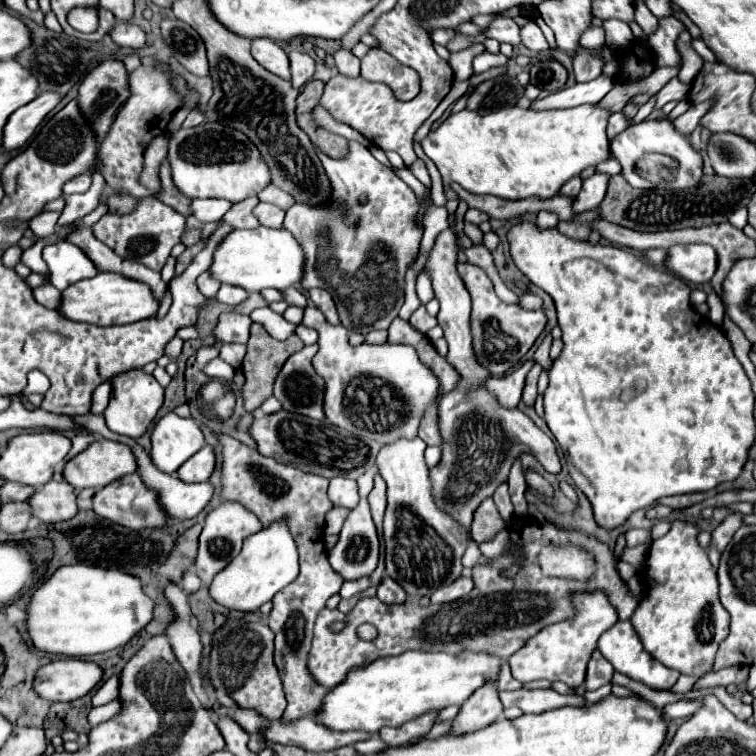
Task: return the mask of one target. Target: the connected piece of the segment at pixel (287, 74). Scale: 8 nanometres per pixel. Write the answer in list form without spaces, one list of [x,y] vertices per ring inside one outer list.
[[[255,38],[253,40],[253,48],[251,48],[253,58],[267,68],[269,72],[291,80],[291,70],[289,70],[289,58],[285,54],[285,50],[281,46],[277,46],[273,40],[267,38]]]

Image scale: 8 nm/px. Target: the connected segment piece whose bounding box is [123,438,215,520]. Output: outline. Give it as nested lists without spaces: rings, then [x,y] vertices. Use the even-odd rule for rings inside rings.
[[[125,438],[123,442],[127,442],[133,448],[139,462],[139,468],[137,468],[139,476],[149,488],[159,492],[159,504],[171,518],[175,520],[195,518],[209,504],[209,500],[215,494],[215,486],[211,482],[187,484],[173,474],[163,474],[153,466],[145,450],[135,440]]]

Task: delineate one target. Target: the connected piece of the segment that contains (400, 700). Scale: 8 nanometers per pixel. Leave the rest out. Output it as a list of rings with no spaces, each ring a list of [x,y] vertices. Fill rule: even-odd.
[[[403,652],[399,656],[381,658],[369,666],[351,670],[347,680],[341,682],[337,688],[333,688],[325,696],[323,708],[319,710],[317,720],[331,730],[365,730],[371,734],[379,732],[385,726],[401,726],[409,720],[419,718],[421,714],[439,712],[441,708],[447,708],[451,704],[463,704],[487,680],[499,678],[499,668],[501,668],[499,660],[501,660],[499,656],[491,656],[487,652],[459,652],[459,654]]]

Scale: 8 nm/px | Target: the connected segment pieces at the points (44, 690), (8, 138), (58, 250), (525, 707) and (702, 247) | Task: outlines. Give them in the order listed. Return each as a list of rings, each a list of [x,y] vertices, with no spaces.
[[[65,658],[39,668],[35,692],[49,702],[71,702],[89,694],[103,678],[103,668],[95,662]]]
[[[43,92],[33,102],[25,104],[13,116],[9,118],[5,132],[3,132],[3,148],[5,150],[17,150],[23,148],[29,138],[35,134],[37,126],[47,118],[51,110],[63,100],[63,94],[57,92]]]
[[[65,240],[47,244],[43,258],[51,272],[51,284],[61,292],[67,286],[71,286],[79,280],[91,278],[99,272],[81,248],[77,248],[75,244],[69,244]]]
[[[517,690],[517,692],[499,692],[499,700],[503,704],[503,708],[509,706],[519,706],[523,712],[533,712],[533,714],[541,714],[553,708],[561,708],[561,706],[581,706],[585,700],[577,694],[569,694],[569,696],[561,696],[555,690]]]
[[[707,244],[671,246],[667,268],[685,282],[693,282],[693,284],[711,282],[717,270],[717,252]]]

